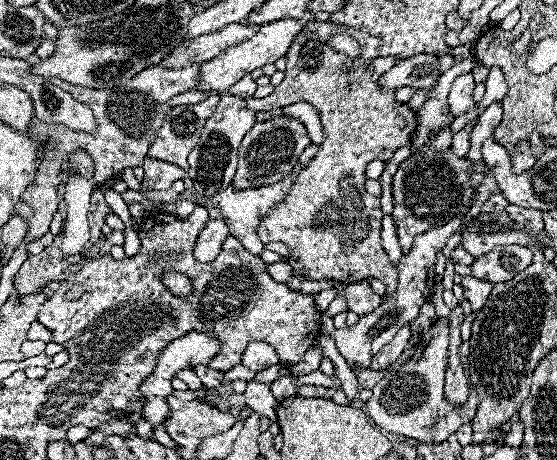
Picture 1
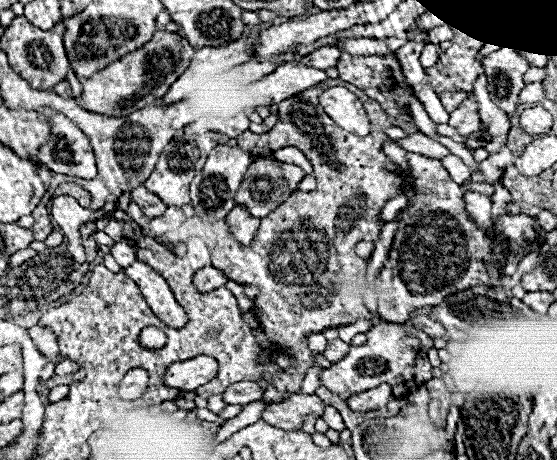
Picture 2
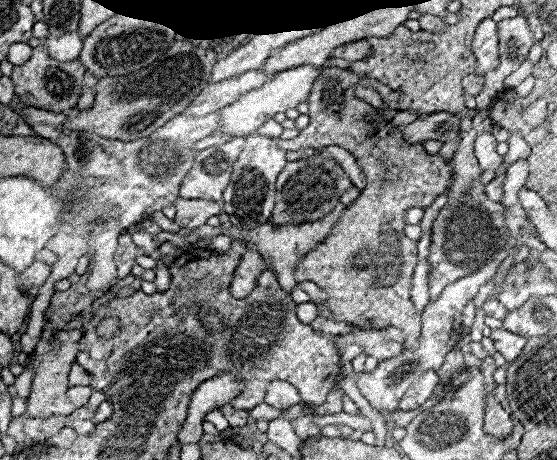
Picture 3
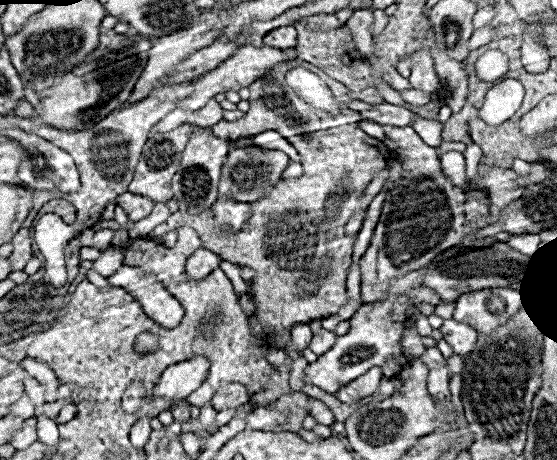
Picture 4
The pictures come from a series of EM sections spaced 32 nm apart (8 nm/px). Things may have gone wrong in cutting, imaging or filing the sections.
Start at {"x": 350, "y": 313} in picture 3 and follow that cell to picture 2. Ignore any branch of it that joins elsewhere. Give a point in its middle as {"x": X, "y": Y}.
{"x": 309, "y": 283}

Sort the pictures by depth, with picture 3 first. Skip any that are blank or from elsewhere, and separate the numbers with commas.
3, 1, 4, 2

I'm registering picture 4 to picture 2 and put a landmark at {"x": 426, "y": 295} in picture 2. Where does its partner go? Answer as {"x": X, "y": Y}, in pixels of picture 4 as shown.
{"x": 410, "y": 263}

